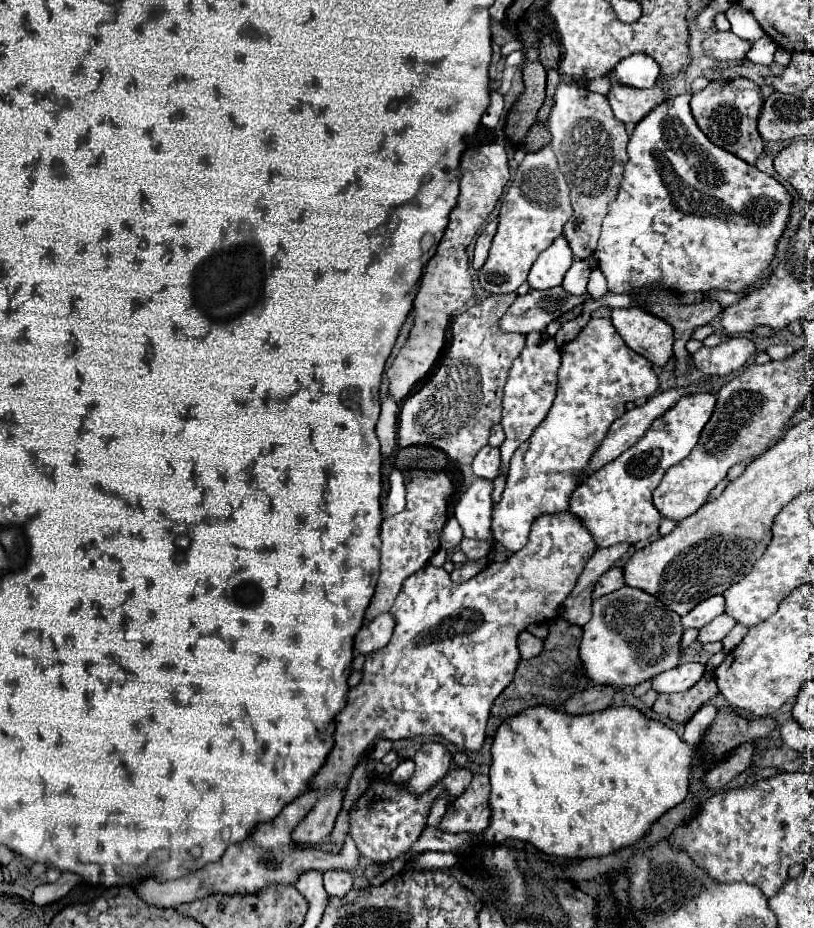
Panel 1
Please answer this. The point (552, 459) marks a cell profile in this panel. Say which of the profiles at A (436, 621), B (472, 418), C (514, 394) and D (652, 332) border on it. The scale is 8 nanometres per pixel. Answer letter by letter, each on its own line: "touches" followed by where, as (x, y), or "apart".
A: touches (531, 524)
B: apart
C: touches (545, 414)
D: touches (628, 345)

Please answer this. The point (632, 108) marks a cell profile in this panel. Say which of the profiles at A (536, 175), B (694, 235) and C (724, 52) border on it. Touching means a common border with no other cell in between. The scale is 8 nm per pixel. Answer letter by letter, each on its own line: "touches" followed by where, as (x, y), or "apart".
A: apart
B: touches (651, 111)
C: apart

